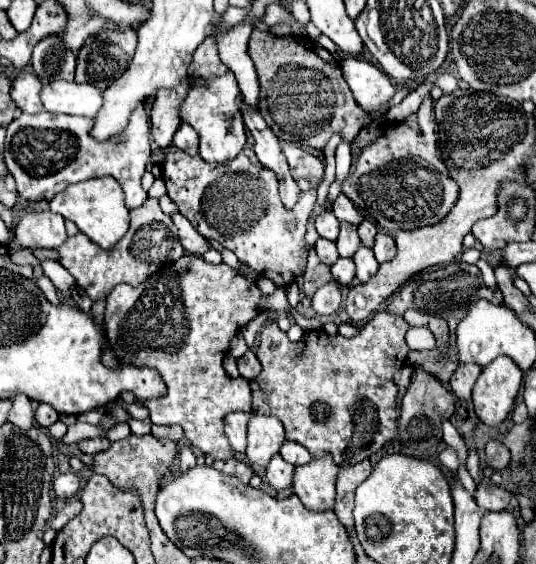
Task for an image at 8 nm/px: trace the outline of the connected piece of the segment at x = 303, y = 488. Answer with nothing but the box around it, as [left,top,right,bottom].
[293,456,339,512]

